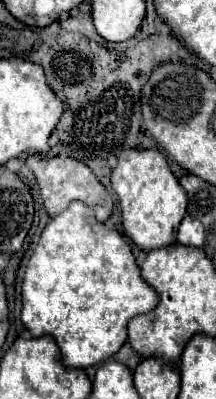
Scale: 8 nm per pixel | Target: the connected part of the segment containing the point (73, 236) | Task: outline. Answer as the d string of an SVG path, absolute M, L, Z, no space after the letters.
M72 201L72 205L60 215L52 217L44 227L40 241L26 265L22 281L22 323L32 333L32 337L50 335L56 339L62 363L68 369L86 369L90 365L102 363L104 359L118 353L124 345L128 331L126 325L136 315L146 315L158 305L158 295L148 289L140 277L140 269L134 261L130 245L118 231L106 229L96 223L96 217L88 205Z

